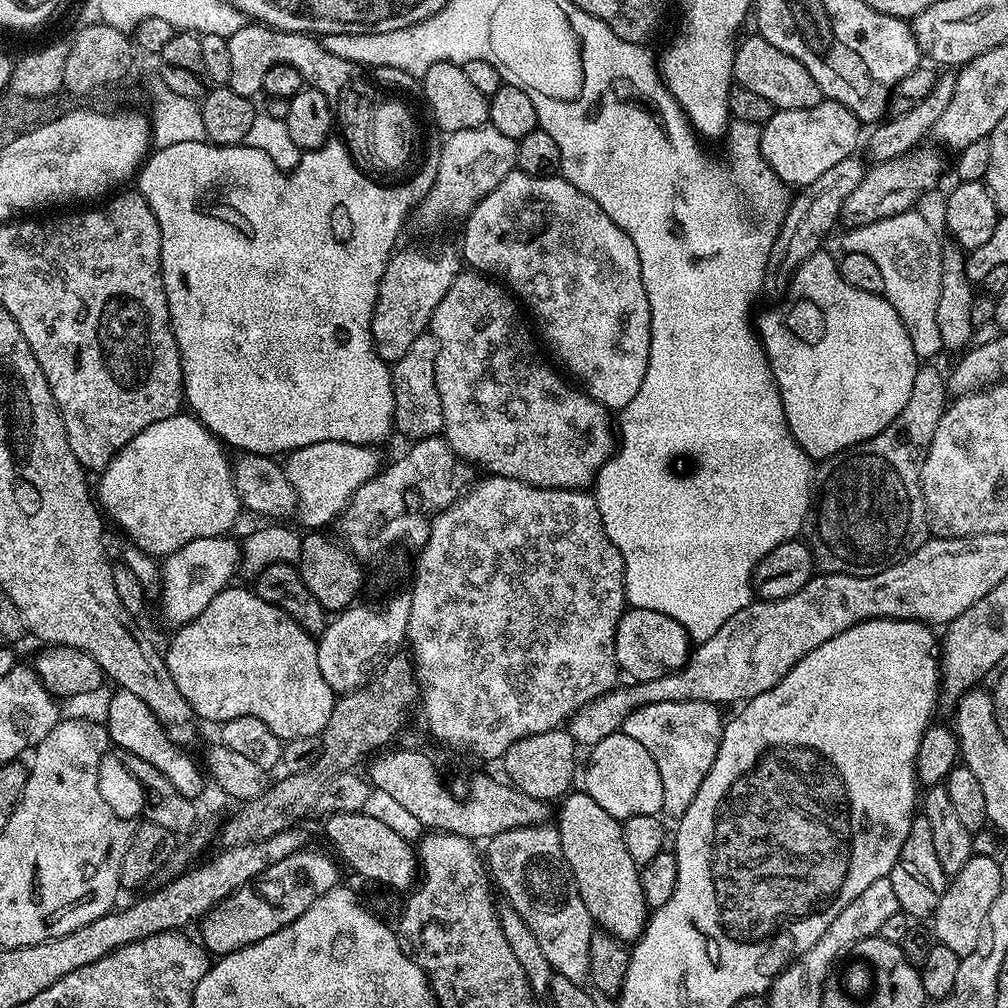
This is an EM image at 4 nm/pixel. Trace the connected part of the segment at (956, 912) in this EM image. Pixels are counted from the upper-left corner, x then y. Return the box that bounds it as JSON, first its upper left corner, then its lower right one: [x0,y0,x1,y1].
[930,854,1002,957]

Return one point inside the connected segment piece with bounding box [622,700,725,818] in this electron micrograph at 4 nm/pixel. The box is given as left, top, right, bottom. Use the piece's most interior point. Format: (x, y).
(683, 737)

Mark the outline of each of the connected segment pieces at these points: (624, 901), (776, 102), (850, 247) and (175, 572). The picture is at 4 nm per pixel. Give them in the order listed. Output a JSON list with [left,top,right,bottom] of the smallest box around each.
[[554,790,650,942],[732,34,822,110],[840,210,942,362],[158,535,241,626]]

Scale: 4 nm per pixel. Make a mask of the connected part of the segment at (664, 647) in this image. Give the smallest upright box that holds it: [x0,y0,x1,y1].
[614,607,690,682]

